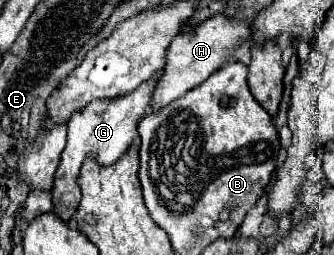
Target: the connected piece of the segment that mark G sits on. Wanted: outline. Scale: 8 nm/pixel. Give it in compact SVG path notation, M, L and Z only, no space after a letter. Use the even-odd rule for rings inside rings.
M159 77L151 79L149 83L139 85L135 93L129 93L127 97L115 97L115 101L95 101L95 105L87 105L83 113L73 113L69 119L69 133L67 133L67 147L61 155L61 165L55 175L53 183L53 211L63 219L69 221L73 213L79 207L79 183L77 175L87 155L93 155L101 165L115 163L131 145L133 137L137 135L137 123L147 115L147 105L151 101L151 89L155 89L155 81Z

